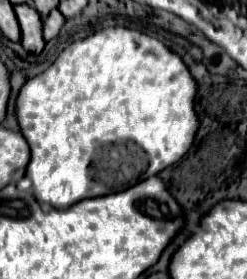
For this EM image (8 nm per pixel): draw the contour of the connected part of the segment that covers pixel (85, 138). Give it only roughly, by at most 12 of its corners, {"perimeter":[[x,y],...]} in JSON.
{"perimeter":[[105,28],[25,82],[39,202],[69,208],[179,162],[197,80]]}

